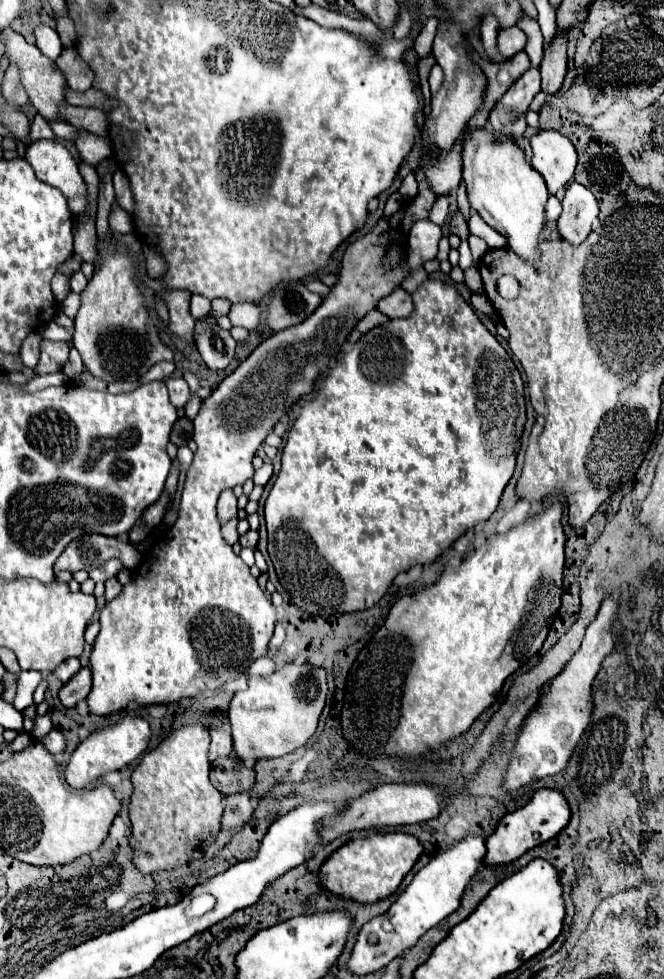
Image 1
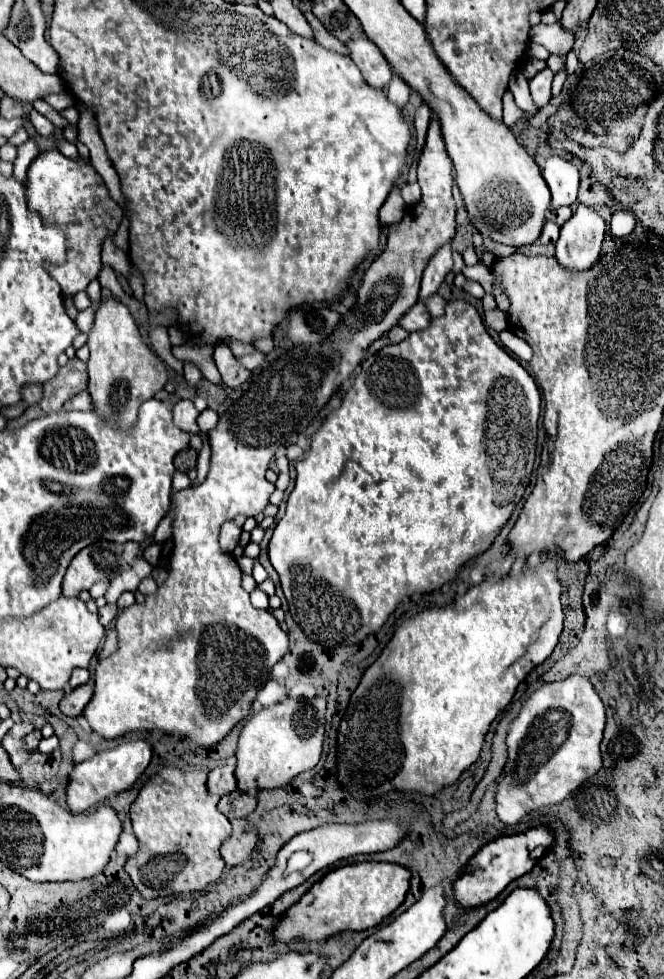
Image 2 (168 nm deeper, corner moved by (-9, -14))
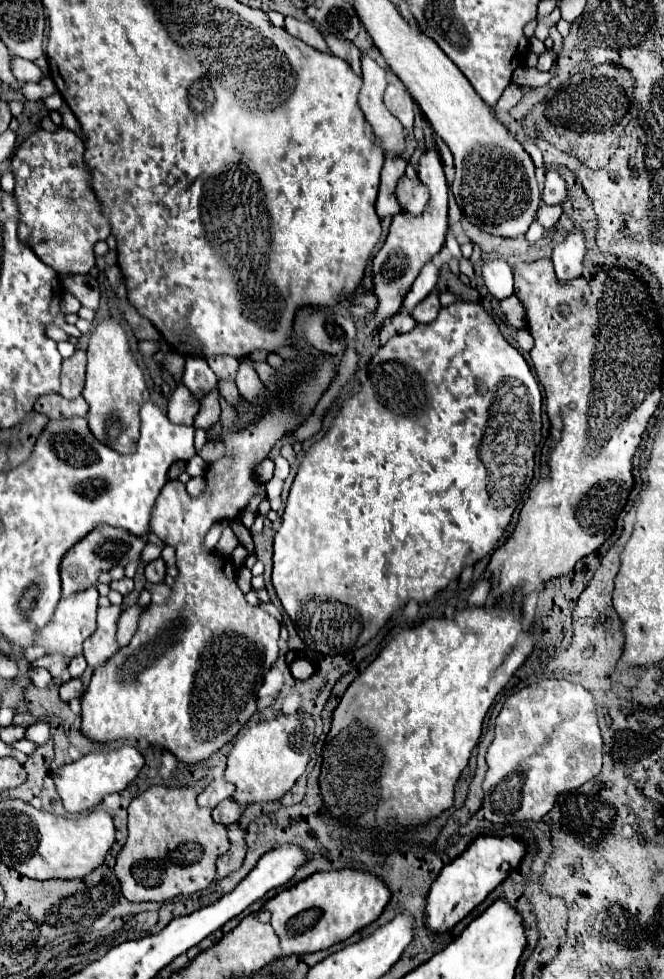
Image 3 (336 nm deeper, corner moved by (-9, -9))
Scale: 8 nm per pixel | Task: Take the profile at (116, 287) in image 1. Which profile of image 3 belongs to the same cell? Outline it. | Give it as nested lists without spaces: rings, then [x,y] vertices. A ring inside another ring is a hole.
[[[104,319],[90,337],[88,369],[82,397],[88,401],[88,427],[98,441],[110,449],[128,455],[136,451],[140,437],[140,407],[150,399],[142,369],[136,365],[124,329],[114,319]]]

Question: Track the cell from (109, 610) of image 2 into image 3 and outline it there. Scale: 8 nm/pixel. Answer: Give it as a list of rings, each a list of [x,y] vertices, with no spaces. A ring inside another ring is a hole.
[[[118,605],[98,609],[98,631],[94,637],[84,641],[84,657],[92,669],[100,667],[118,651],[116,643],[116,623],[122,609]]]

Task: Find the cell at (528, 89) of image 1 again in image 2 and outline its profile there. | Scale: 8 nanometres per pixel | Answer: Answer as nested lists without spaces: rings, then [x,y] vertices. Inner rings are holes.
[[[544,68],[542,72],[538,72],[532,80],[530,80],[530,94],[532,94],[532,100],[538,108],[544,108],[548,106],[550,102],[550,86],[552,86],[552,70],[550,68]]]

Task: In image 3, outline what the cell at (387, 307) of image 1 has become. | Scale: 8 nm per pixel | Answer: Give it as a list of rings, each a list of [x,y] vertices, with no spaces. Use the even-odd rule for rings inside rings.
[[[432,291],[424,301],[420,301],[420,303],[410,311],[410,315],[412,315],[418,323],[430,323],[430,321],[434,321],[434,319],[436,319],[438,311],[440,311],[438,293],[434,293],[434,291]]]

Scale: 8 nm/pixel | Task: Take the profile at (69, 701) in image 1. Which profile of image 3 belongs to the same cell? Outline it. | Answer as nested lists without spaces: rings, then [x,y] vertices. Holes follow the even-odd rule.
[[[70,679],[68,683],[62,683],[60,697],[62,697],[62,701],[70,701],[74,697],[82,697],[82,681],[80,679]]]

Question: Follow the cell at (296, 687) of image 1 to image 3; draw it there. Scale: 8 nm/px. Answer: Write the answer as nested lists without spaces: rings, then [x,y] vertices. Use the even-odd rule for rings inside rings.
[[[306,713],[274,717],[242,731],[228,753],[228,767],[224,771],[224,779],[236,787],[232,799],[242,807],[264,801],[280,801],[294,787],[296,779],[306,771],[310,761],[308,749],[312,743],[314,719]]]

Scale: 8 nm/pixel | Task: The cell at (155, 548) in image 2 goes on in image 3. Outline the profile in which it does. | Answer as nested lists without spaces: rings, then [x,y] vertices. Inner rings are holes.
[[[160,557],[152,563],[148,563],[144,570],[144,576],[150,583],[164,583],[166,577],[166,563]]]

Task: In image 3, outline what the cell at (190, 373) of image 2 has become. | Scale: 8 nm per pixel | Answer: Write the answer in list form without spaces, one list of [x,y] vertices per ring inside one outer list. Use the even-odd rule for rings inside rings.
[[[178,385],[170,403],[168,403],[168,419],[176,425],[192,425],[198,413],[198,399],[188,391],[188,387]]]

